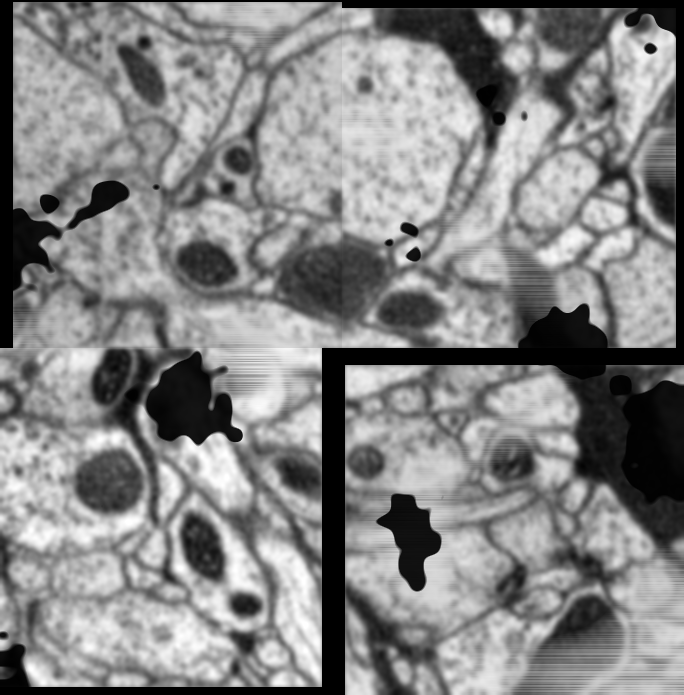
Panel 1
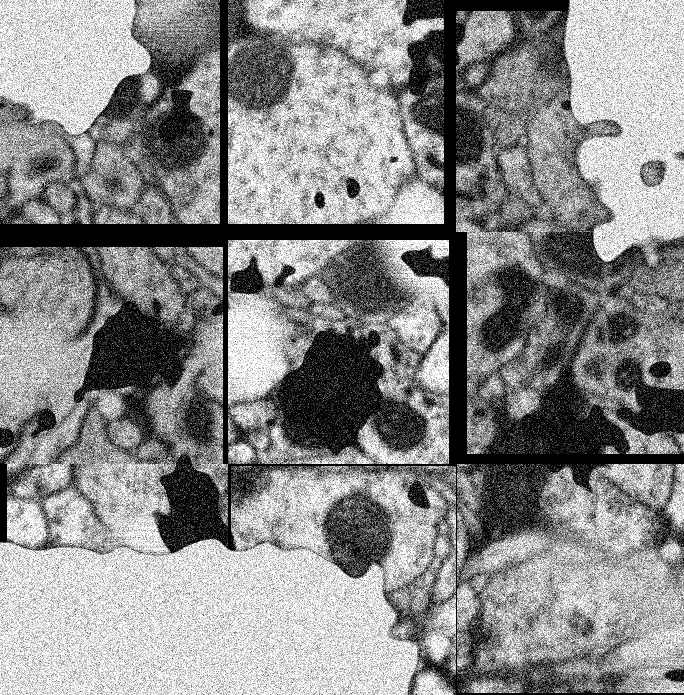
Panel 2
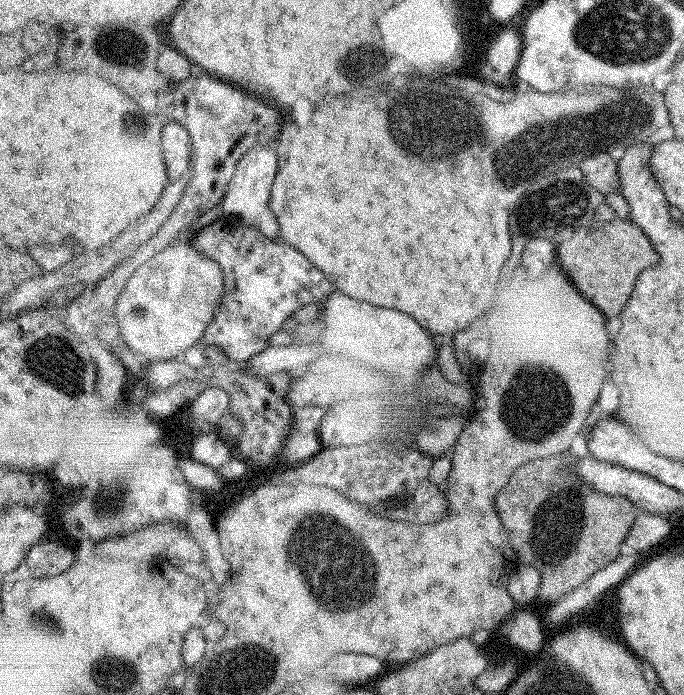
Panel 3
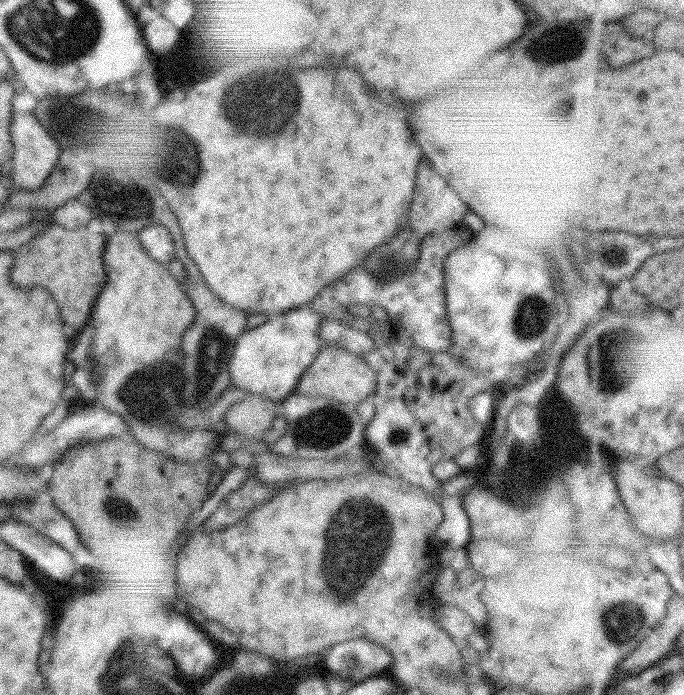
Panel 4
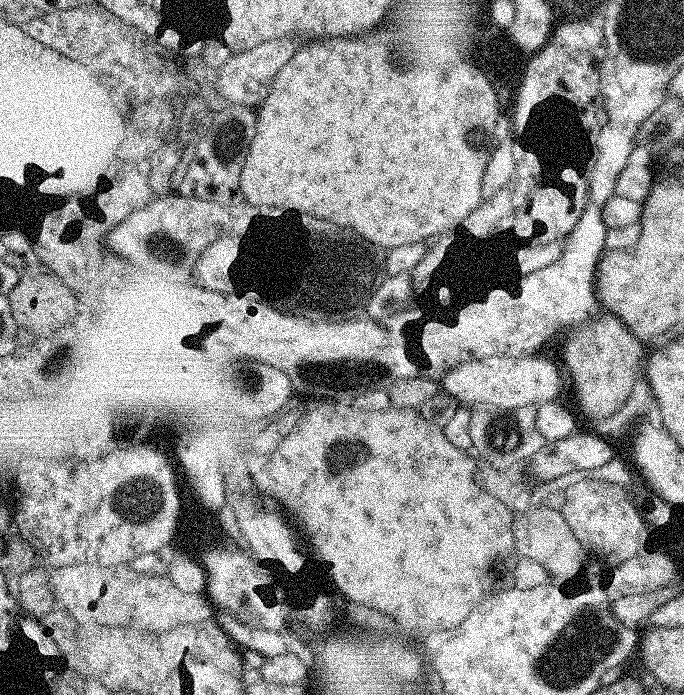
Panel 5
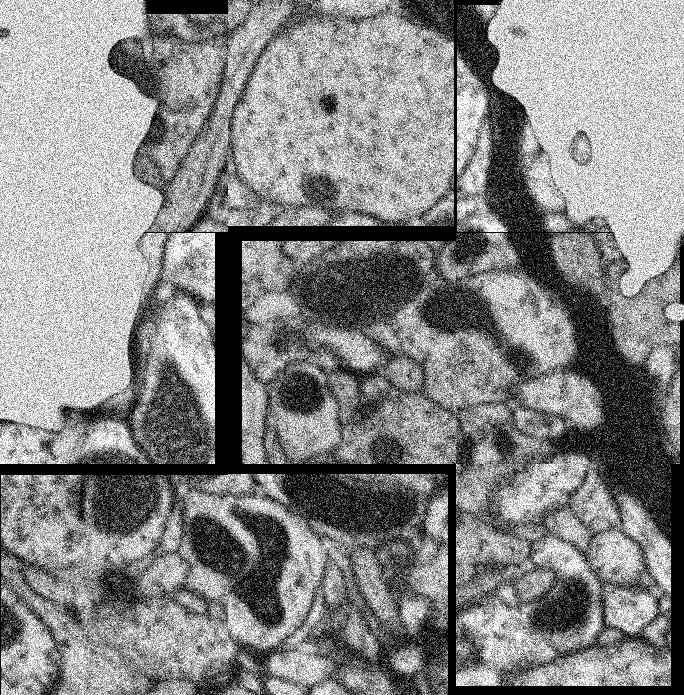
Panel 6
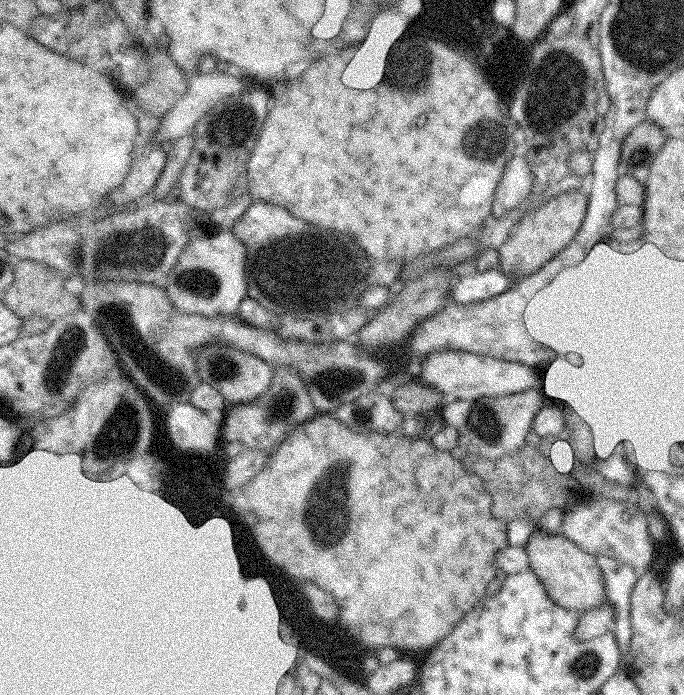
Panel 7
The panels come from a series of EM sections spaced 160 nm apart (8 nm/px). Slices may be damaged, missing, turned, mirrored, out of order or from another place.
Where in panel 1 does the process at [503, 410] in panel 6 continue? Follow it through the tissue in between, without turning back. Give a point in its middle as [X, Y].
[475, 436]

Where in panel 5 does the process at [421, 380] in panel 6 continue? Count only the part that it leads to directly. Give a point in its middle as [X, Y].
[410, 393]

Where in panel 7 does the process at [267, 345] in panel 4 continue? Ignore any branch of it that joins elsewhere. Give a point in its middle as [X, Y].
[461, 376]

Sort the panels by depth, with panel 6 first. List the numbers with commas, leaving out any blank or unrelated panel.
6, 1, 5, 7, 2, 4, 3

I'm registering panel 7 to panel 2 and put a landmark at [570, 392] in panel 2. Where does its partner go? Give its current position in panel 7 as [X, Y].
[124, 402]

